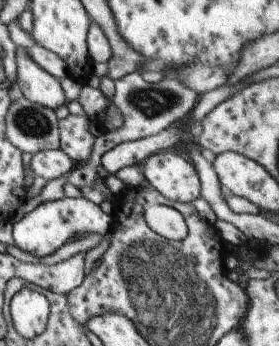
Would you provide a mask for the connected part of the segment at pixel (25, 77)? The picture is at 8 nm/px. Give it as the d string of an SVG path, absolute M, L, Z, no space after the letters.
M16 46L16 84L22 94L33 103L54 111L60 104L67 106L60 81L40 68L22 46Z

